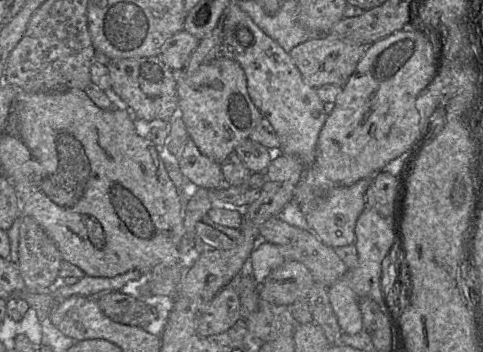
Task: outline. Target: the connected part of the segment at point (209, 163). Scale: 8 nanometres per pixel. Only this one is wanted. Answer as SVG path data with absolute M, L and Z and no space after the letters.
M189 138L178 159L179 169L186 182L206 189L228 188L221 164L200 152L194 141Z

